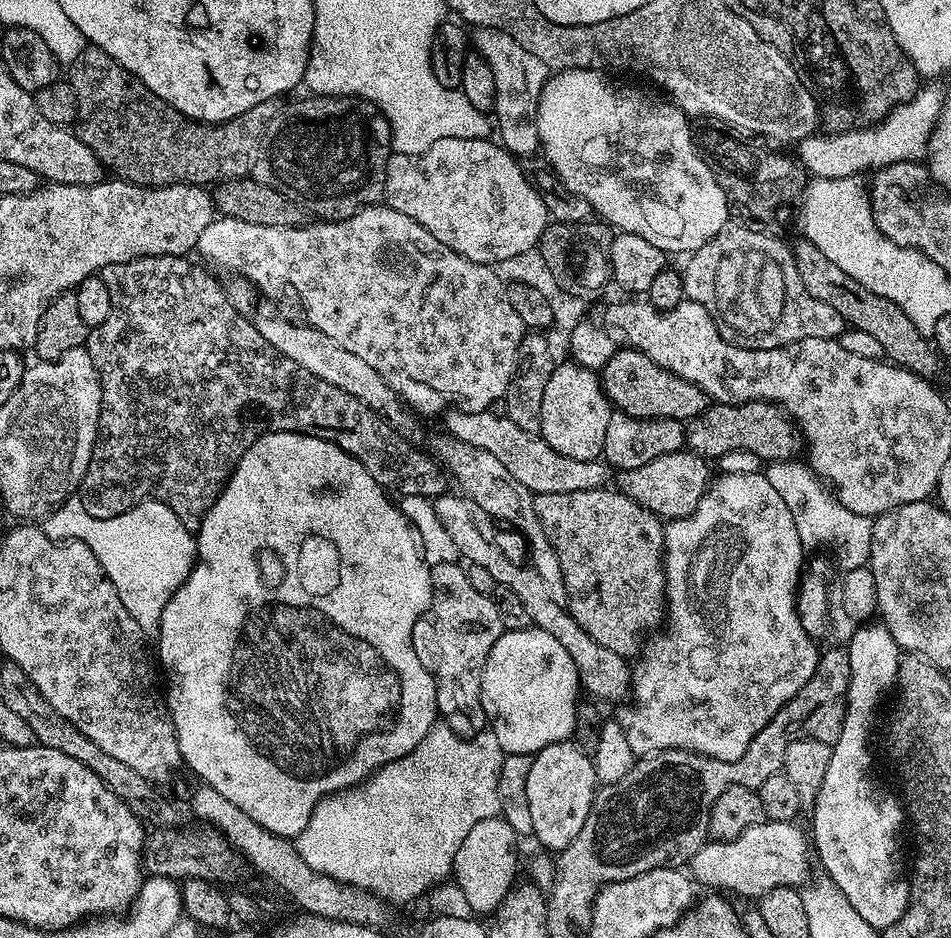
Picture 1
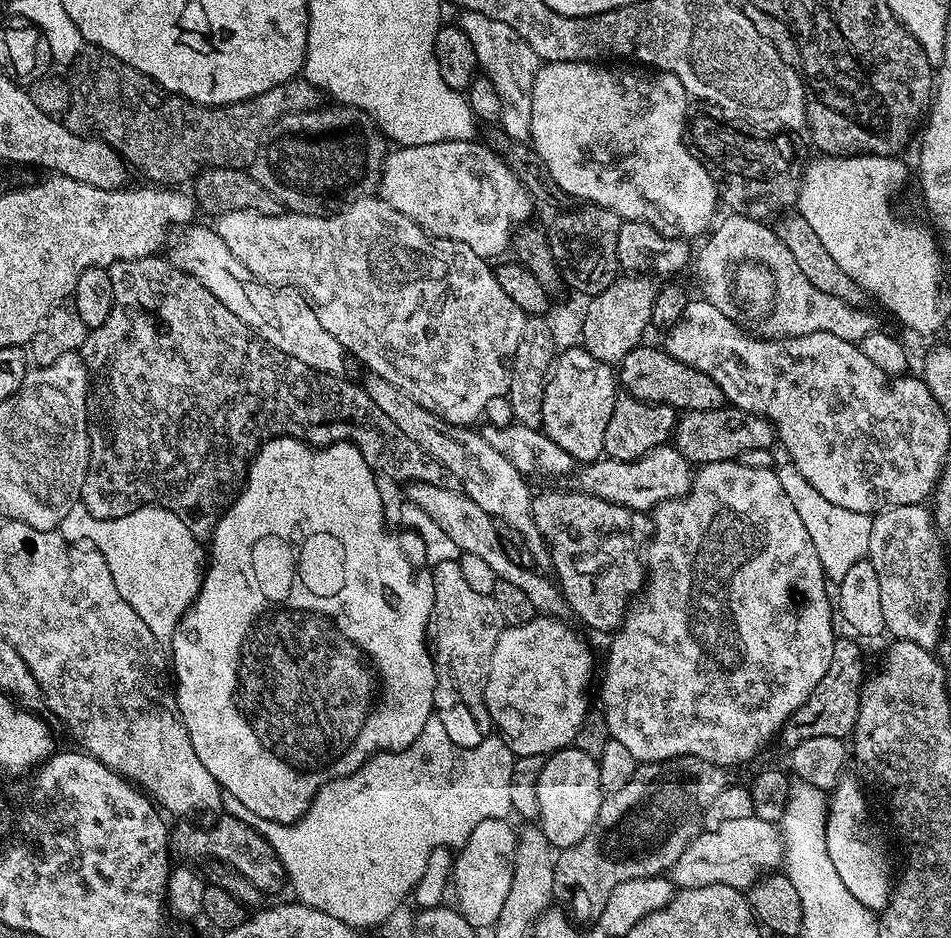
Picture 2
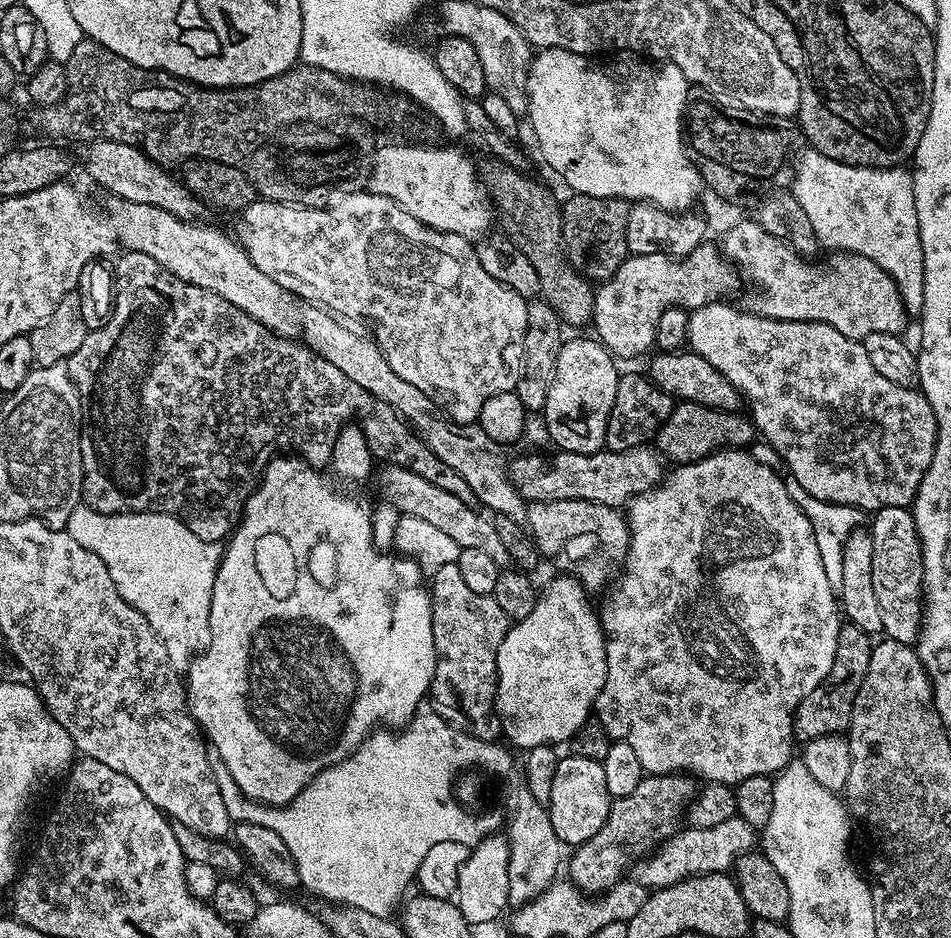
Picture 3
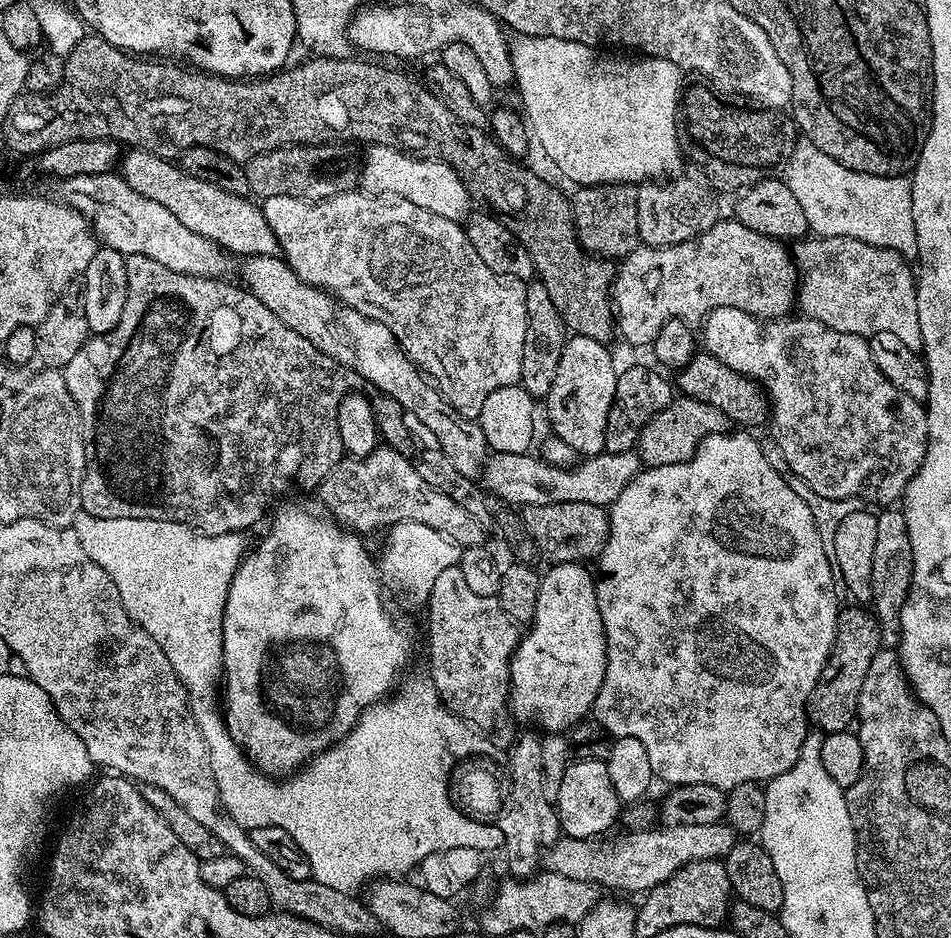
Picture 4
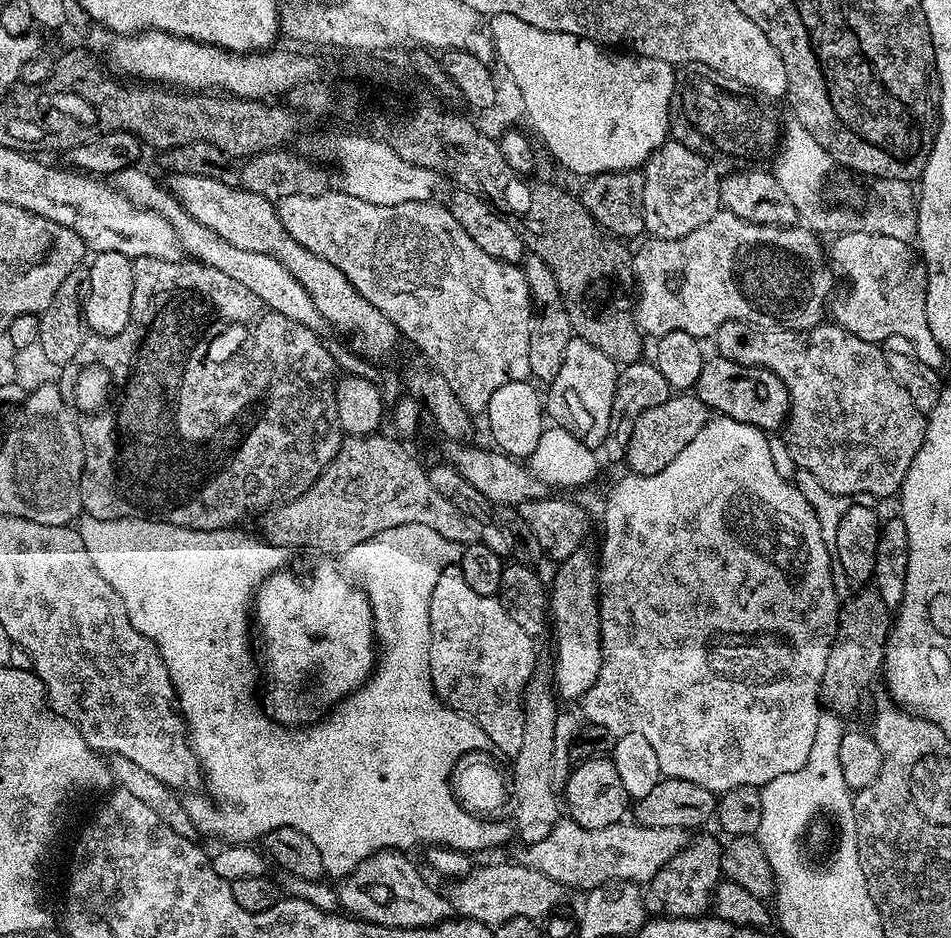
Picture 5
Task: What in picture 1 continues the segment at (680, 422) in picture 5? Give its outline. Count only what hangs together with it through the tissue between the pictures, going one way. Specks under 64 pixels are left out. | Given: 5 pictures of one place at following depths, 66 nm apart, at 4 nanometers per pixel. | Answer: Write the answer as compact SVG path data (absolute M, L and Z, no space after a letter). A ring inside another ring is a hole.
M751 400L745 404L713 403L705 412L686 424L687 451L705 458L719 458L730 451L744 450L758 454L763 462L791 460L802 448L802 440L791 416L776 404Z

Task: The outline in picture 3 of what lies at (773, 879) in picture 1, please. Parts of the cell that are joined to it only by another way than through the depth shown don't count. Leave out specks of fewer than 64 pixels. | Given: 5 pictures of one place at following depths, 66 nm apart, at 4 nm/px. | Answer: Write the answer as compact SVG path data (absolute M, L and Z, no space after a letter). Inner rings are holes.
M735 815L718 826L709 828L685 827L661 844L655 852L642 860L637 860L630 869L631 879L637 880L642 887L649 890L669 888L691 876L728 872L735 869L736 860L742 854L753 851L758 844L757 829L750 827L745 820Z

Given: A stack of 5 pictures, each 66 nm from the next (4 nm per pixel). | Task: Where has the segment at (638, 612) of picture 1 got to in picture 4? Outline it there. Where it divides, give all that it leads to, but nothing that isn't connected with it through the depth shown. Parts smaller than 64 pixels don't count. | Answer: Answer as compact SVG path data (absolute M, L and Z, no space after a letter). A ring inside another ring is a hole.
M558 502L554 506L533 506L533 508L524 508L522 519L530 538L541 553L549 556L549 561L563 562L565 560L574 560L577 562L588 562L588 559L599 557L600 551L604 548L604 541L608 539L608 513L599 504L590 502Z

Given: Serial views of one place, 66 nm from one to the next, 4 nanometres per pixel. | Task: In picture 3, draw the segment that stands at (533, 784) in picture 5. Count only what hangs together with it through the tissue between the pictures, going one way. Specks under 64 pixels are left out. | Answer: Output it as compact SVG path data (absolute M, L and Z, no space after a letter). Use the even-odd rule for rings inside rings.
M524 794L513 806L512 817L507 817L506 837L509 844L509 905L529 904L534 898L543 896L546 889L553 887L557 879L556 871L562 868L562 845L558 834L554 834L547 807L535 796Z

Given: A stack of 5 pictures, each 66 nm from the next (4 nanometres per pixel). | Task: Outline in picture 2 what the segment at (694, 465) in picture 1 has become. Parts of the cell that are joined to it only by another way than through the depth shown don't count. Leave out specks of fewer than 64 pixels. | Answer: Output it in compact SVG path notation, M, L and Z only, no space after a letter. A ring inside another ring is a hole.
M671 443L658 446L654 450L650 450L646 454L642 454L642 458L637 460L609 460L601 458L585 463L580 473L577 471L575 491L585 492L591 496L602 498L606 502L614 502L618 506L626 506L631 508L633 512L651 513L652 509L657 508L662 502L667 500L676 500L680 496L684 496L690 490L692 485L692 477L694 475L693 465L683 456L676 447Z

